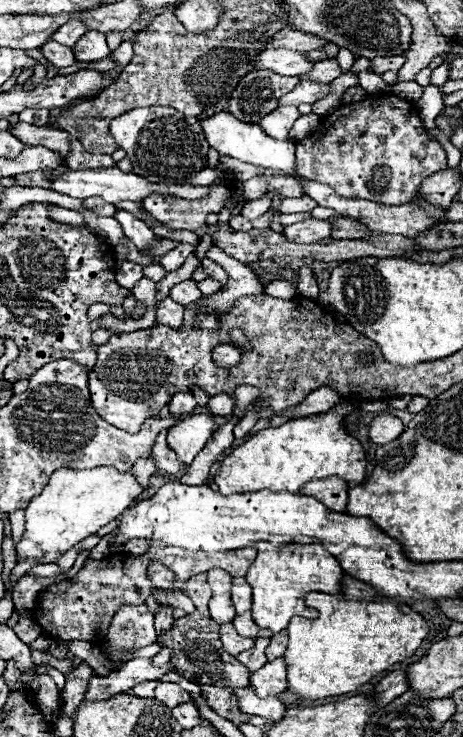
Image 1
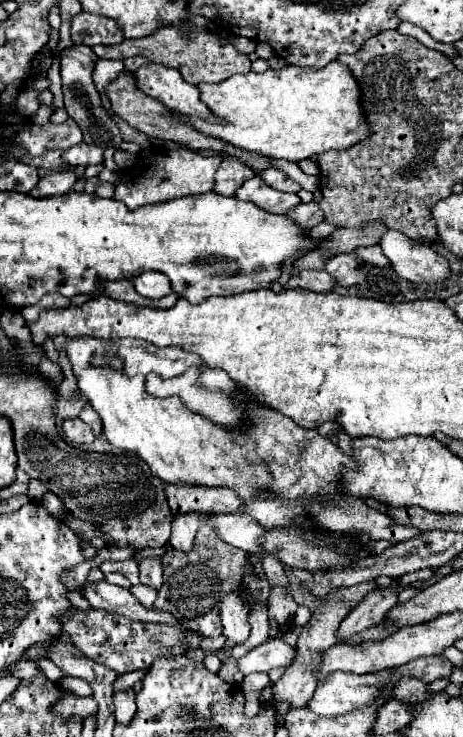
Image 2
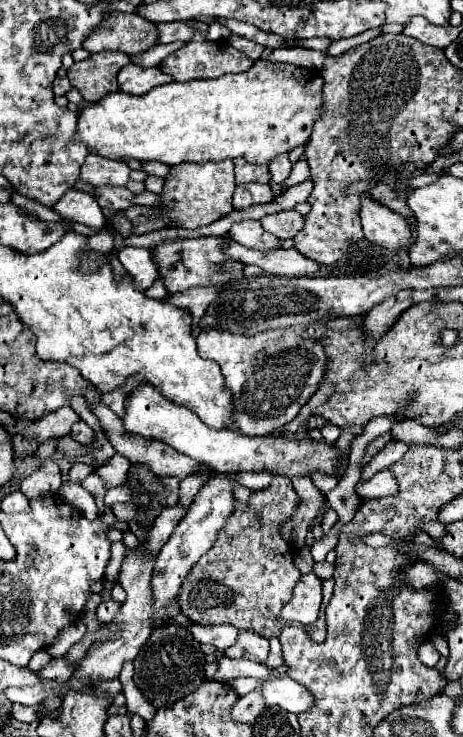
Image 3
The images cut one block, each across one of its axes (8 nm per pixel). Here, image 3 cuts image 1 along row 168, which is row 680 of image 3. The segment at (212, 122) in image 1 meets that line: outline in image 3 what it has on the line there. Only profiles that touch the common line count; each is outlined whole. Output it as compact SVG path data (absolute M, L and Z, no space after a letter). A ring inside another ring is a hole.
M290 676L268 680L264 686L264 700L266 706L280 706L292 714L308 712L314 704L314 696L302 684L292 680Z

